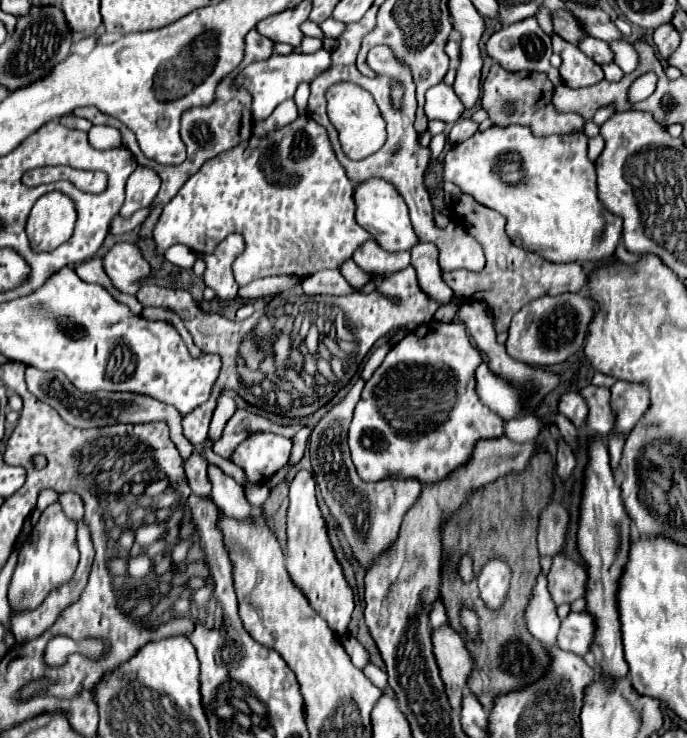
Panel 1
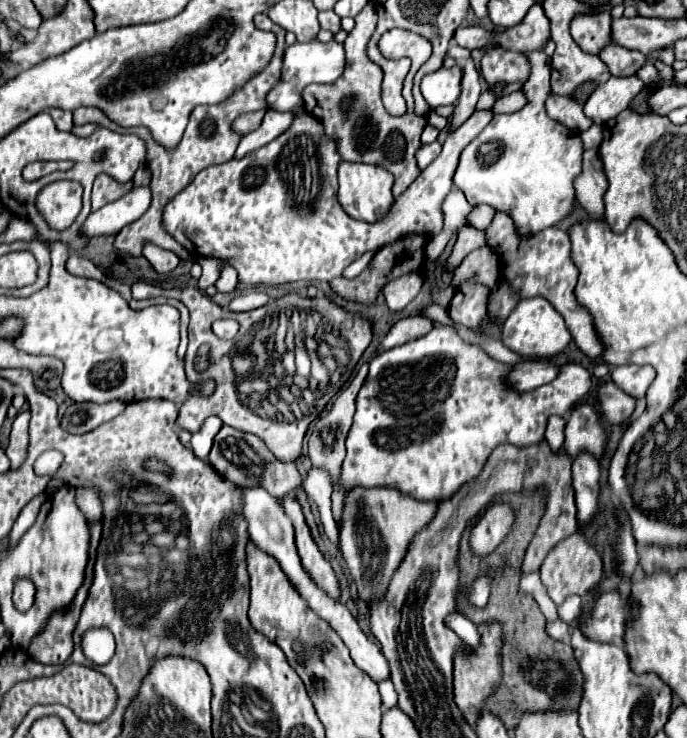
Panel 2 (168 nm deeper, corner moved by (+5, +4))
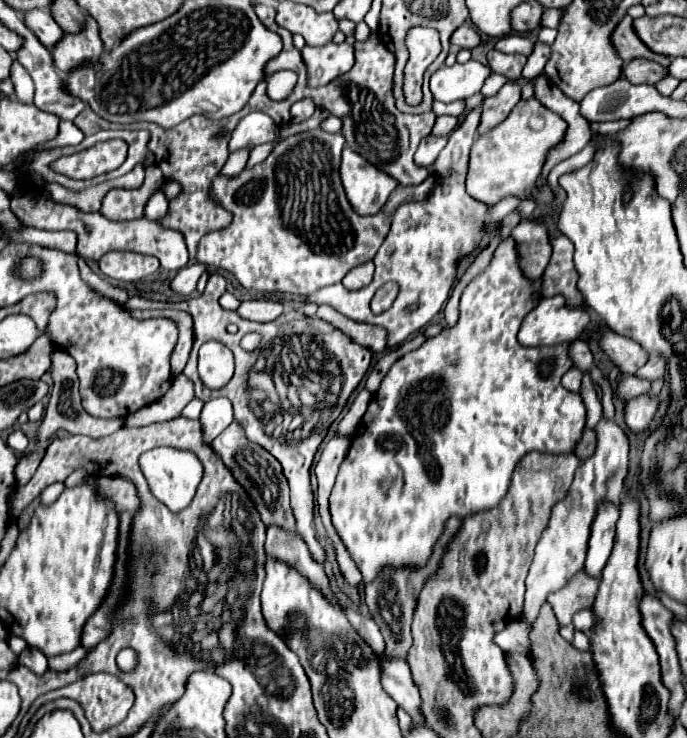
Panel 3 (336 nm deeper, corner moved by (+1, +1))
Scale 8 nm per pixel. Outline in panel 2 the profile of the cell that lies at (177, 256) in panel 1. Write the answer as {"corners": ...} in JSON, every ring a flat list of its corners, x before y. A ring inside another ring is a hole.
{"corners":[[145,245,143,255,147,257,147,261,149,261,149,263,155,267,155,271,159,271,159,273,169,273,169,271,173,271,173,269,181,263,181,257,179,257,175,251,161,249,161,247,157,247,157,245]]}

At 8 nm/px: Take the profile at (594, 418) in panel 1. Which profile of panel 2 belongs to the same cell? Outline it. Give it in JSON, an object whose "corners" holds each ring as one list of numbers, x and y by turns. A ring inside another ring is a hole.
{"corners":[[605,381,603,385,599,385,597,403,605,421,609,421,611,425,623,423,635,409,635,399,625,395,613,381]]}

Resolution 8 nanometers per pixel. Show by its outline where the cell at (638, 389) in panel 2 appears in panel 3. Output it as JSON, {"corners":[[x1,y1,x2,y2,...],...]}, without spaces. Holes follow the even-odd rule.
{"corners":[[653,354,649,358,649,362,637,372,639,378,649,378,649,380,657,380,667,372,667,360,659,358,659,354]]}

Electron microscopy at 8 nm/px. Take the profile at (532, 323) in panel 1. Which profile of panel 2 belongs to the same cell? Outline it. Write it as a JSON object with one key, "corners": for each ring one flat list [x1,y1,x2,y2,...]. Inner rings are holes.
{"corners":[[533,297,533,299,521,299,517,307,511,311,511,315,505,321,501,341,505,347,515,351,521,357,531,357,531,359,551,359,553,355,561,353,569,343,571,343,571,333,565,325,563,315,551,307,551,303,543,297]]}

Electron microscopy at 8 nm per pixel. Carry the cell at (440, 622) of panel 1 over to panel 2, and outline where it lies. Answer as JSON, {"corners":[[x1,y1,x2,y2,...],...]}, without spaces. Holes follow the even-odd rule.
{"corners":[[449,613,449,615,445,617,445,625,447,625,451,631,455,631,465,645,477,645,477,643,479,643,477,627,475,627,467,617,463,617,463,615,459,615,459,613]]}

